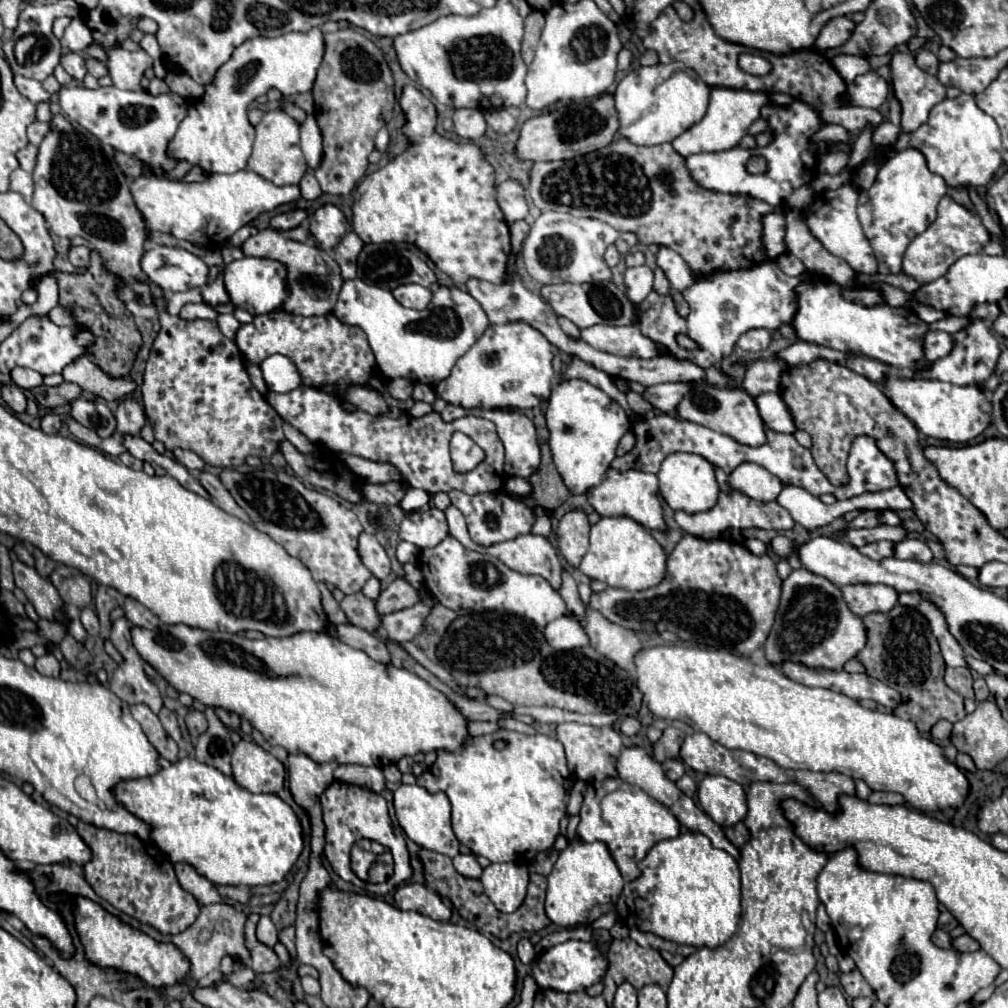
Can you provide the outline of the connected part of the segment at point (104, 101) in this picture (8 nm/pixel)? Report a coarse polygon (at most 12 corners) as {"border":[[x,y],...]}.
{"border":[[61,87],[69,119],[153,169],[189,113],[175,93]]}

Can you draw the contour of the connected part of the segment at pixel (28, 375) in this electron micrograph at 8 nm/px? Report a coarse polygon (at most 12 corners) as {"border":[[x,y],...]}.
{"border":[[17,367],[11,371],[21,389],[43,385],[43,375]]}

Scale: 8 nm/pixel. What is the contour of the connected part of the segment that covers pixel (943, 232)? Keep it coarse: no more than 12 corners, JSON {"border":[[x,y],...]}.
{"border":[[943,197],[903,273],[931,283],[991,239],[981,219]]}

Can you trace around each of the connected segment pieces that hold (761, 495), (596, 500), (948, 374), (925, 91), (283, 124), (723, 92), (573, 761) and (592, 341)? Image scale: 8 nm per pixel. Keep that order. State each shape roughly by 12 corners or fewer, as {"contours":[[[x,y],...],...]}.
{"contours":[[[739,465],[729,485],[757,501],[775,501],[783,489],[767,469]],[[609,469],[587,501],[601,517],[667,531],[657,475]],[[977,303],[947,357],[913,377],[979,385],[995,371],[997,303]],[[909,51],[893,53],[901,129],[911,133],[945,99],[945,85]],[[267,111],[247,169],[279,187],[307,171],[299,123]],[[713,87],[705,117],[671,145],[681,157],[739,145],[765,93]],[[557,725],[573,777],[617,777],[623,747],[611,727]],[[593,325],[581,331],[591,347],[653,359],[667,347],[637,325]]]}

